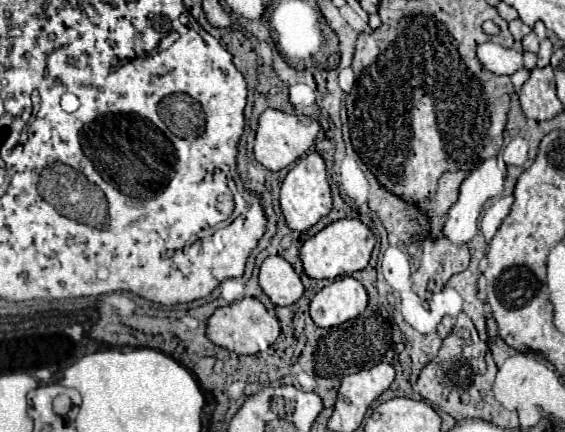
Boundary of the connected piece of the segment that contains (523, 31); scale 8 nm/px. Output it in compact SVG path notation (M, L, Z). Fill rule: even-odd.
M514 19L514 21L510 21L508 25L510 25L510 33L512 33L514 39L522 39L522 37L526 37L526 35L532 31L532 29L530 29L528 25L524 25L520 19Z

